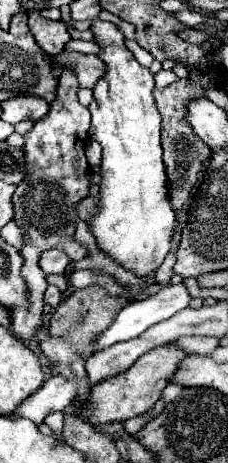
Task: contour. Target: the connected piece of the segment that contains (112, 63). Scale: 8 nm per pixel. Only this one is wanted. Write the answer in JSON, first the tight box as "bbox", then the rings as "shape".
{"bbox":[89,18,175,276],"shape":[[[95,18],[89,28],[95,36],[95,44],[99,46],[99,58],[105,62],[105,74],[97,80],[93,88],[93,102],[89,106],[91,112],[91,140],[97,140],[103,146],[101,160],[101,212],[91,220],[91,232],[97,240],[97,246],[109,254],[123,268],[131,270],[135,276],[145,276],[155,272],[165,256],[171,250],[171,234],[175,226],[175,212],[169,206],[167,198],[167,176],[161,160],[161,114],[157,112],[157,104],[153,98],[155,76],[149,68],[143,68],[133,52],[125,46],[125,36],[117,24]]]}

